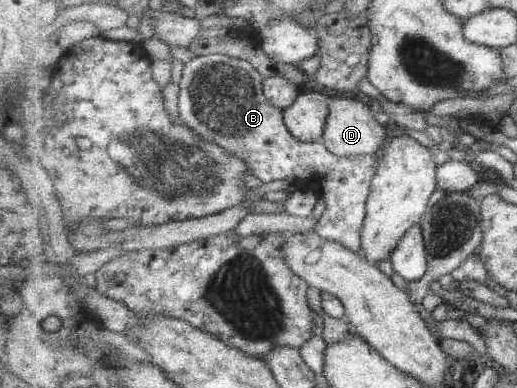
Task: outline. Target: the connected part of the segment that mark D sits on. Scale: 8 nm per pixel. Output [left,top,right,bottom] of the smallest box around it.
[321,94,390,158]

